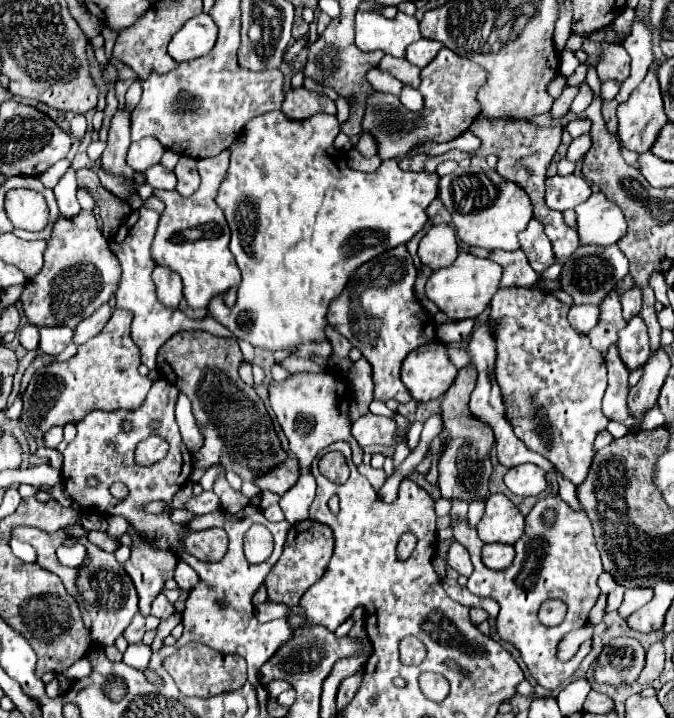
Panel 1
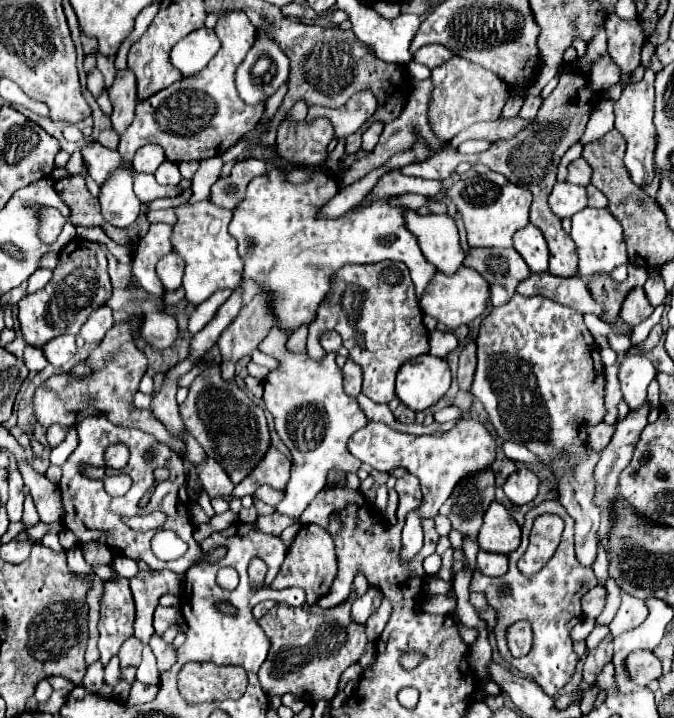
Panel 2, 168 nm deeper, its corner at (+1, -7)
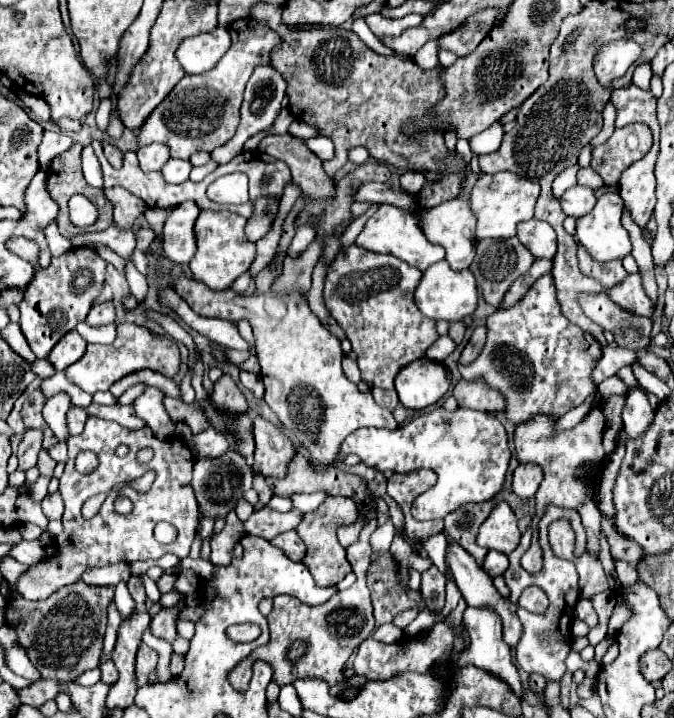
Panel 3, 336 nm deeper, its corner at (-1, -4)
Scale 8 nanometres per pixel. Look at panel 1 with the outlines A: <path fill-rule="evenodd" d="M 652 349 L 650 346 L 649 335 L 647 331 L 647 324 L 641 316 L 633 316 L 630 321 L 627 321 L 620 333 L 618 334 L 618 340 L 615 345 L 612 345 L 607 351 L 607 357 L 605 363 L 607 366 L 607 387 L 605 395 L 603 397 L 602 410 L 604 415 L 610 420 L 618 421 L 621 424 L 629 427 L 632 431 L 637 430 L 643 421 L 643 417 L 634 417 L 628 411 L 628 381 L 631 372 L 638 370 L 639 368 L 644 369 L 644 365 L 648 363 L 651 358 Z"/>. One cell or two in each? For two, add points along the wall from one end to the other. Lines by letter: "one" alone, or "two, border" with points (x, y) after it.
A: two, border (615, 344), (619, 358), (630, 372)

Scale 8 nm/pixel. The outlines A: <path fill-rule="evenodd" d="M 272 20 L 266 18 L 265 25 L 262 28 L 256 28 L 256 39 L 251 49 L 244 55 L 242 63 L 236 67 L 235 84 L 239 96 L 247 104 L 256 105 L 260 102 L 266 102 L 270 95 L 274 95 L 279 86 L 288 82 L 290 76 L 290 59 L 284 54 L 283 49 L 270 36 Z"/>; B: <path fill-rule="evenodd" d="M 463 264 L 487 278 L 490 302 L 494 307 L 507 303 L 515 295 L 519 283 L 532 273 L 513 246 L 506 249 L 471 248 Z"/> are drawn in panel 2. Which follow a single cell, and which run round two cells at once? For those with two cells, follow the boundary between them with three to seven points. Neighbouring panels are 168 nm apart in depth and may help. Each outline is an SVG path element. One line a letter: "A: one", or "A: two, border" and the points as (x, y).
A: one
B: one

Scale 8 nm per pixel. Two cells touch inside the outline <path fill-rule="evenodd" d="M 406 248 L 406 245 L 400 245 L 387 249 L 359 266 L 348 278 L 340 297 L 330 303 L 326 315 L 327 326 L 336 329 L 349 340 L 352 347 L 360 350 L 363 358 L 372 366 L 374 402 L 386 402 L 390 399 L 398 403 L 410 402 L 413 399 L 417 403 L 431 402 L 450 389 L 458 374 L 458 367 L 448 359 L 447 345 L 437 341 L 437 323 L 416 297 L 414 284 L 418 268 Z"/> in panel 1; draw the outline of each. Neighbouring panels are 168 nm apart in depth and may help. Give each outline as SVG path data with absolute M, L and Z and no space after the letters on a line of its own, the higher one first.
M400 245L387 249L359 266L348 278L340 297L330 303L326 315L327 326L349 340L372 366L374 402L413 400L401 380L402 362L412 350L437 341L437 323L416 297L414 284L418 268L406 248Z
M438 341L412 350L401 366L401 380L417 403L442 397L457 374L458 367L448 359L447 345Z

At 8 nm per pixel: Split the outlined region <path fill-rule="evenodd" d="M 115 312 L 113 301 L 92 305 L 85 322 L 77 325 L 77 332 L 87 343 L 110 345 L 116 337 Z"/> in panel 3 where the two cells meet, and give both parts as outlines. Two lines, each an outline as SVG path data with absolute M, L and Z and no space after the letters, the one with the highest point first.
M113 301L101 302L101 304L92 305L85 323L94 327L106 326L115 322L115 312Z
M85 322L79 323L76 327L79 335L83 337L84 340L92 344L103 344L110 345L115 341L116 337L116 324L111 323L106 326L89 326Z

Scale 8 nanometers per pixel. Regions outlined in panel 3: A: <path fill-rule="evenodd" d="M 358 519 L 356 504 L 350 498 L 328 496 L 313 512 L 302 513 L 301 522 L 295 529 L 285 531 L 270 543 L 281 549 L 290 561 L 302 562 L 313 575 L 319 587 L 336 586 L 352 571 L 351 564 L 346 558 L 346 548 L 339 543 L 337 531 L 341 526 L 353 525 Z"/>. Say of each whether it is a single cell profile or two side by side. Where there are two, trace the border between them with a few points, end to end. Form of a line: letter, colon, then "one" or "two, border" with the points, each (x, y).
A: two, border (294, 529), (305, 546), (302, 561)

